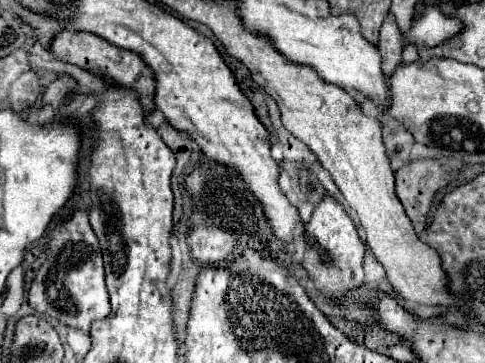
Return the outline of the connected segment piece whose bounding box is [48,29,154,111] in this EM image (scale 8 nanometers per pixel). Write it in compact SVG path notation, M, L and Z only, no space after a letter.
M62 29L50 41L48 51L56 59L60 59L64 63L72 63L72 65L78 65L82 69L94 71L94 75L104 77L104 79L110 79L110 81L118 83L120 87L134 91L136 97L138 97L138 101L140 101L140 105L144 107L144 111L152 111L154 109L154 75L148 69L148 65L140 59L140 55L136 55L132 51L126 51L126 49L120 49L120 47L108 43L106 39L94 35L94 33L68 31L68 29Z

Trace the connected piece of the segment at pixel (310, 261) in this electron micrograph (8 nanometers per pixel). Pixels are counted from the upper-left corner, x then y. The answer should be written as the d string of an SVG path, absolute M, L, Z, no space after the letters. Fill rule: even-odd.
M326 193L322 197L322 201L316 205L316 209L312 213L312 219L308 221L306 229L308 229L306 231L306 239L310 239L310 241L314 239L320 247L324 247L328 251L328 255L334 261L334 263L322 263L320 261L320 255L314 249L310 249L310 245L306 245L306 255L304 255L302 265L308 269L310 277L314 279L316 289L322 291L330 299L338 299L344 291L360 287L364 283L362 263L364 263L366 243L360 239L358 229L356 229L352 217L348 215L346 207L334 195Z

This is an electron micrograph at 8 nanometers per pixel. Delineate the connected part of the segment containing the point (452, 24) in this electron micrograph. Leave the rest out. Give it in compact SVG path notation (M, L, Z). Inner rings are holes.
M426 7L418 19L412 19L412 29L408 31L408 39L414 45L438 45L460 31L460 23L456 19L444 17L436 7Z

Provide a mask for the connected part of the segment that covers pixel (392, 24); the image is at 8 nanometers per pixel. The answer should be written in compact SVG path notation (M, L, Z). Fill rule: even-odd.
M388 17L382 23L378 49L380 49L382 59L384 59L384 63L382 63L384 73L390 75L394 71L394 67L402 61L402 33L400 33L400 29L392 17Z

